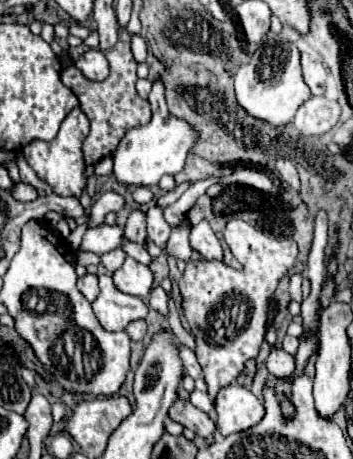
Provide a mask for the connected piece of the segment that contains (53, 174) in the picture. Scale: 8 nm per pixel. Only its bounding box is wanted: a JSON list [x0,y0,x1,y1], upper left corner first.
[27,108,89,198]

